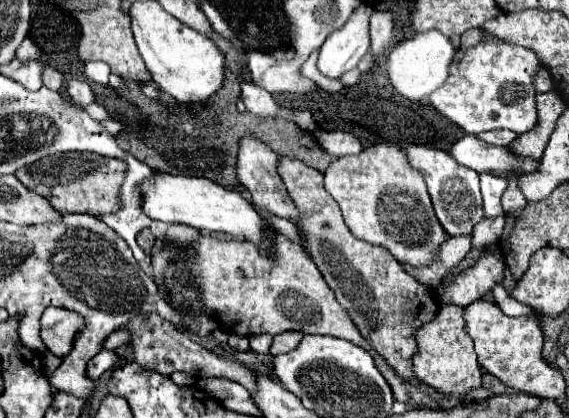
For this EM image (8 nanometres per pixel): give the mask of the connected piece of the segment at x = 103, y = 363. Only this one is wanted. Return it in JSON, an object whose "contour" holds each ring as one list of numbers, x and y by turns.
{"contour":[[101,350,97,356,93,356,87,362,87,376,91,380,97,380,105,370,109,370,117,362,117,354,111,350]]}

